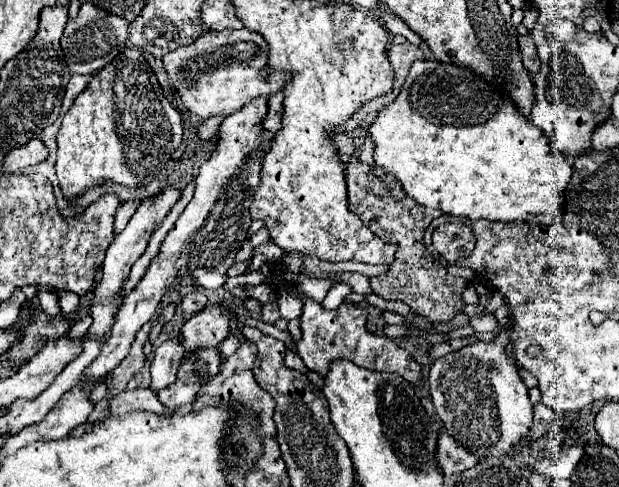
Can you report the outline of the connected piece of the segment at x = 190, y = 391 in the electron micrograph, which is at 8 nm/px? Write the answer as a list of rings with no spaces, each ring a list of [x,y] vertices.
[[[200,348],[194,352],[186,352],[178,368],[176,382],[158,392],[160,402],[170,410],[190,406],[196,400],[198,390],[220,372],[222,364],[224,362],[218,348]]]

